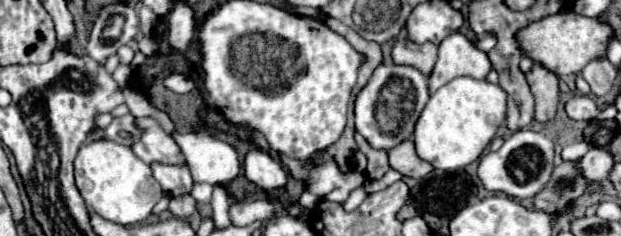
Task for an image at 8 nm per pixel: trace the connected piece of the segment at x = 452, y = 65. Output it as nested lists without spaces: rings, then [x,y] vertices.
[[[451,33],[439,45],[439,59],[429,77],[429,91],[435,93],[439,87],[449,83],[455,77],[469,75],[475,79],[485,79],[491,71],[487,53],[475,47],[463,33]]]

